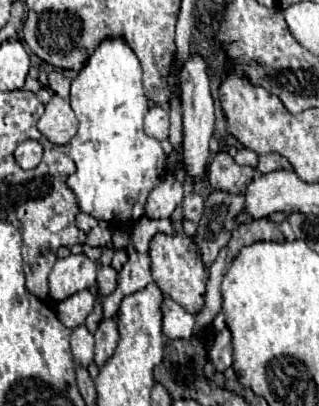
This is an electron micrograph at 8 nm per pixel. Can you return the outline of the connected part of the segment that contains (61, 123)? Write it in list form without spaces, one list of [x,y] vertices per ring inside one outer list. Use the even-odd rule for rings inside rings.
[[[54,94],[46,104],[44,116],[38,120],[38,130],[54,144],[68,144],[78,130],[78,120],[70,108],[70,102]]]

